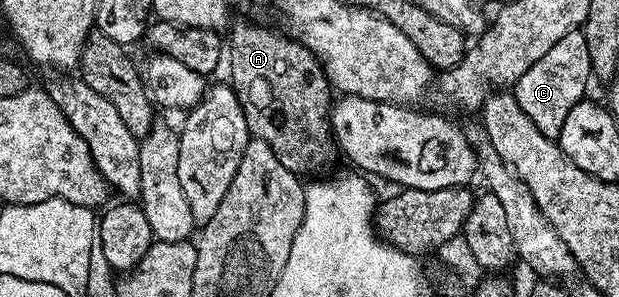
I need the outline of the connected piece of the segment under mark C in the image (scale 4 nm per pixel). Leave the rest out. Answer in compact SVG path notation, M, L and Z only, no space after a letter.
M582 30L571 31L537 65L530 67L513 85L513 94L517 105L525 109L525 117L545 133L545 137L558 140L561 125L565 125L565 117L569 117L569 109L577 105L588 94L587 82L592 82L591 62L589 61L589 45L585 45Z

